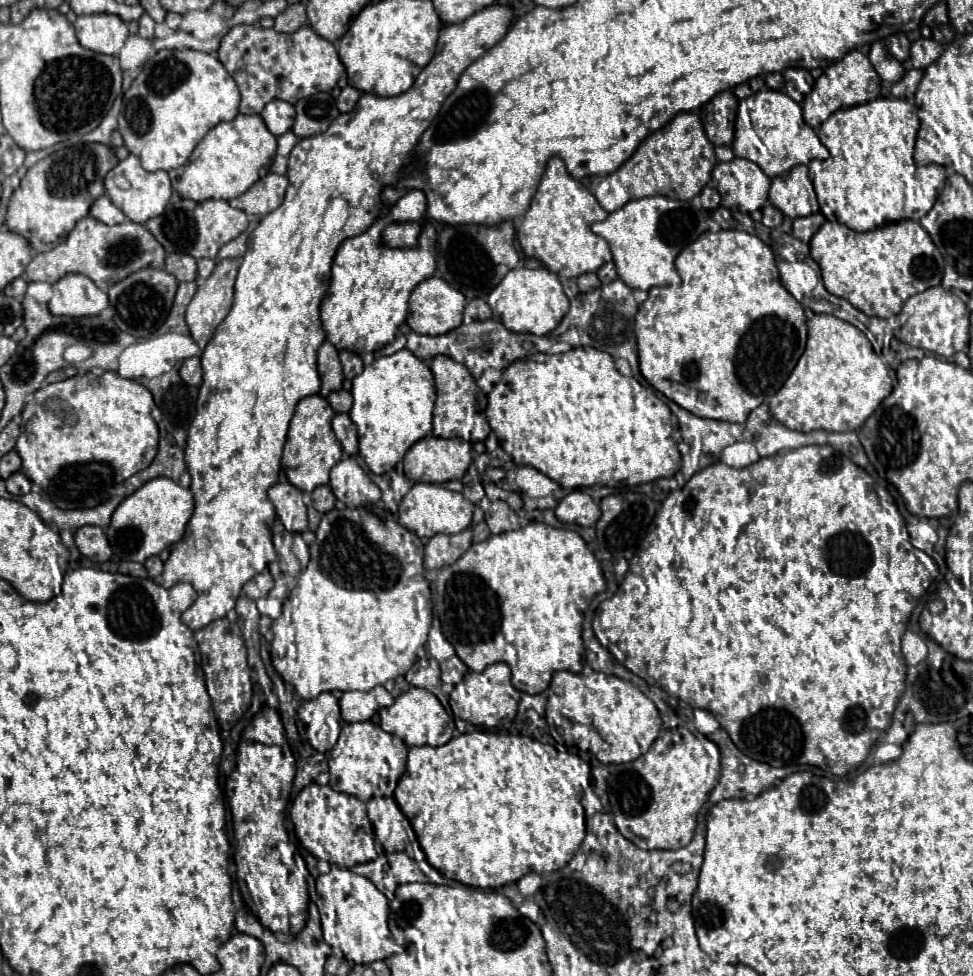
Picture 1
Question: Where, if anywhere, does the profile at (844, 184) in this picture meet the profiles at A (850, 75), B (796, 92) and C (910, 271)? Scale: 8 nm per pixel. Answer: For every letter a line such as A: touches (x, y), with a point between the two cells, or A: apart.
A: touches (847, 107)
B: apart
C: touches (870, 229)

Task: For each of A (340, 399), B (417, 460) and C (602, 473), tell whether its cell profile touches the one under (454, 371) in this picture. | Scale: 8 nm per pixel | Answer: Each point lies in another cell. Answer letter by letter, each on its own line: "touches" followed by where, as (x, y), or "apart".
A: apart
B: touches (451, 437)
C: touches (485, 413)

